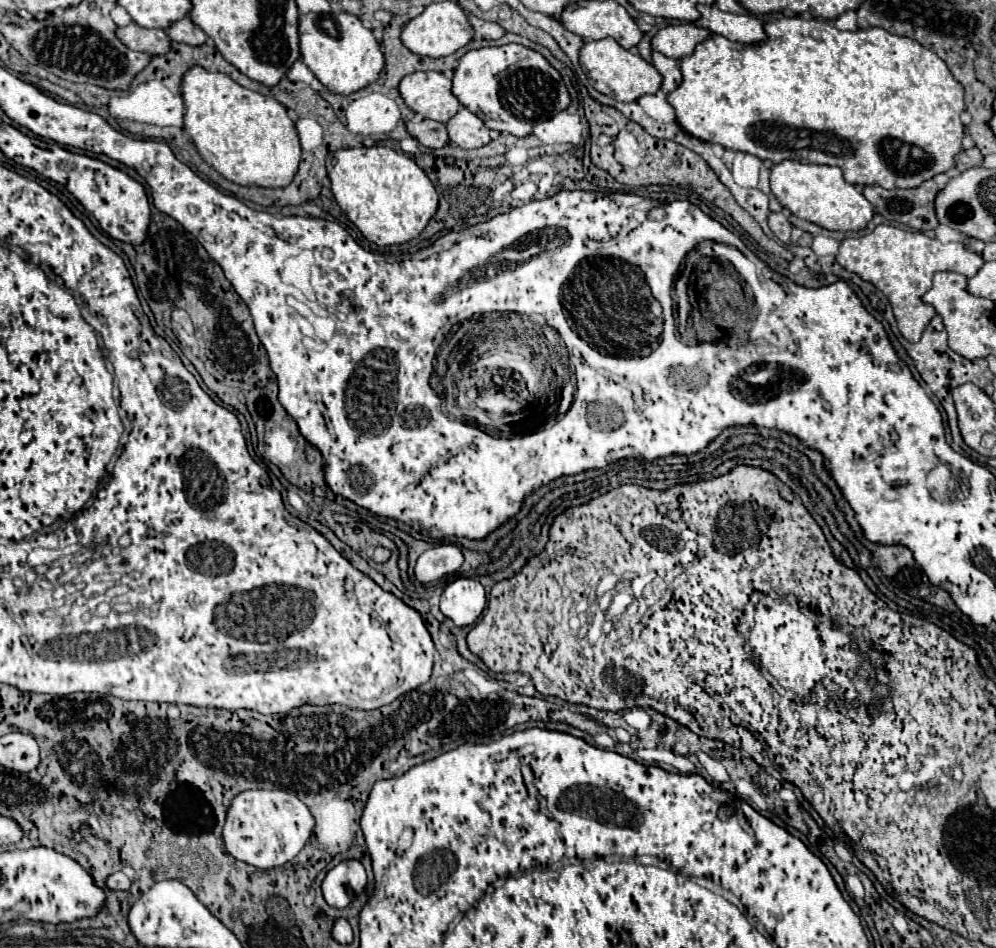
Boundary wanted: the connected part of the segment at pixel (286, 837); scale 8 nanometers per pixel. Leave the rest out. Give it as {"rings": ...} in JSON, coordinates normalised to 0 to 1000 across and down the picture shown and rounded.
{"rings":[[[248,833],[232,846],[224,886],[234,905],[256,916],[276,916],[300,901],[314,878],[314,869],[310,852],[296,838],[284,833]]]}

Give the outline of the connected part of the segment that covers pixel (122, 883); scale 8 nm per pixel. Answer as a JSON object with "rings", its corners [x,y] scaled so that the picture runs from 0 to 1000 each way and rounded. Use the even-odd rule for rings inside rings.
{"rings":[[[115,920],[107,926],[107,937],[111,939],[128,939],[130,935],[132,935],[132,928],[123,920]]]}

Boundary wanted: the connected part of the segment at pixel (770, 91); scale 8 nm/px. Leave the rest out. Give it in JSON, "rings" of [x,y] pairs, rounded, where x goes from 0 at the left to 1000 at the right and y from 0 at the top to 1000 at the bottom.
{"rings":[[[784,19],[778,23],[770,23],[768,34],[770,34],[768,44],[752,46],[752,49],[740,46],[740,44],[734,44],[722,36],[716,36],[714,40],[704,44],[694,59],[688,59],[682,65],[684,76],[686,76],[686,86],[682,89],[680,95],[676,95],[670,101],[670,105],[678,114],[680,127],[688,139],[692,139],[694,143],[698,143],[706,150],[724,152],[726,156],[732,156],[732,158],[758,162],[764,169],[774,169],[778,173],[782,173],[786,169],[800,169],[800,171],[808,171],[808,173],[842,175],[846,179],[848,190],[858,196],[883,194],[887,198],[921,198],[929,190],[935,190],[941,184],[947,184],[947,181],[959,177],[959,165],[967,158],[967,143],[969,143],[969,133],[963,127],[965,118],[969,116],[969,105],[967,105],[969,95],[957,82],[951,68],[937,53],[925,49],[917,40],[901,38],[901,36],[895,36],[887,30],[848,34],[848,32],[840,32],[836,27],[836,23],[820,21],[820,19],[814,19],[814,21]]]}

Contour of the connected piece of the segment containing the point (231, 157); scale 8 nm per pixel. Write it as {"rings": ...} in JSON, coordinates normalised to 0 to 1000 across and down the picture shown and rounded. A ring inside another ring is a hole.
{"rings":[[[194,70],[184,80],[186,105],[186,137],[196,150],[202,167],[214,175],[222,186],[240,196],[262,196],[262,198],[286,198],[294,192],[302,169],[302,152],[294,127],[288,120],[288,114],[272,101],[248,95],[234,86],[228,78],[214,78],[202,70]]]}

